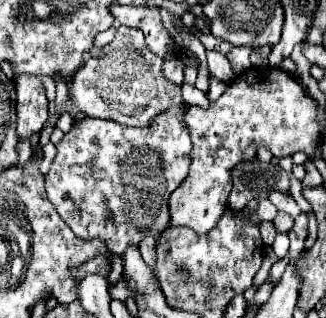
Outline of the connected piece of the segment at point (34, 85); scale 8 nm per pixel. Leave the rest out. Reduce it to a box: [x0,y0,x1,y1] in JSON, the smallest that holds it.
[16,75,48,139]

